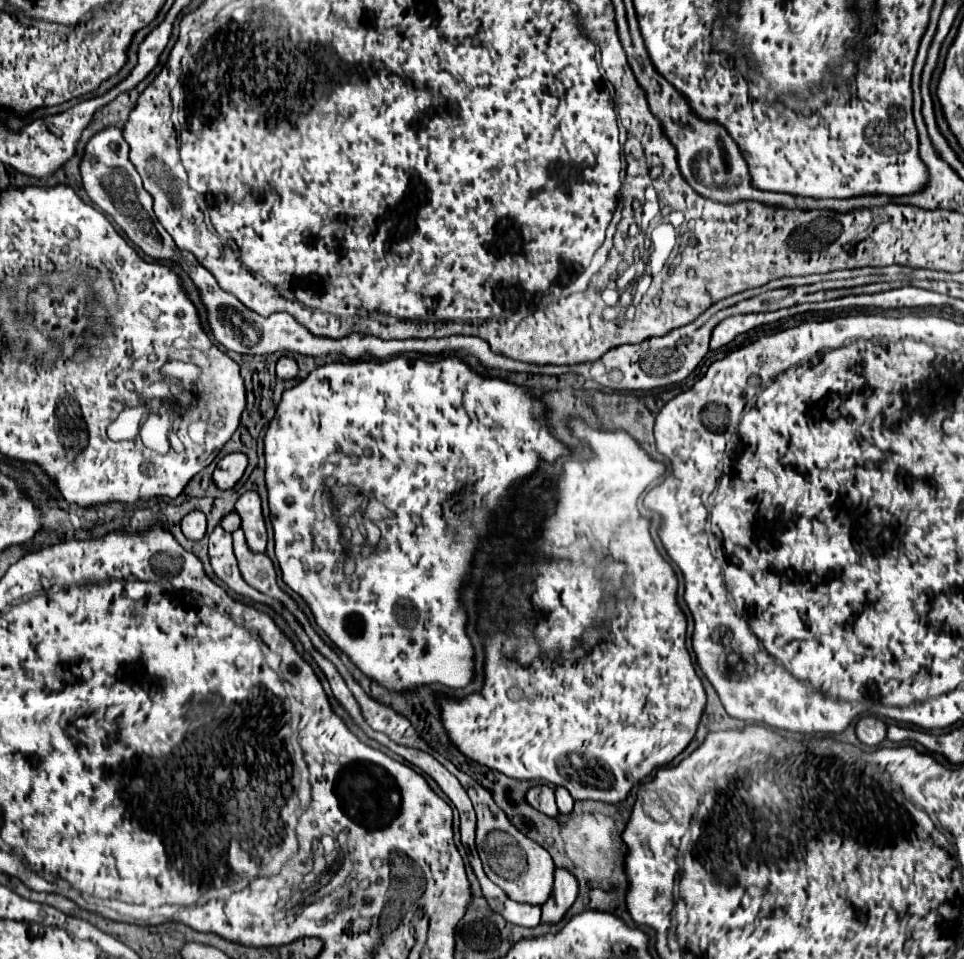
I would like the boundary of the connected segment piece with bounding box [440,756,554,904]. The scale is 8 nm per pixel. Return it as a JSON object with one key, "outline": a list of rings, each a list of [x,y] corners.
{"outline":[[[440,756],[440,764],[444,764],[458,778],[458,782],[468,792],[468,796],[474,804],[474,810],[478,816],[476,848],[480,848],[478,854],[484,864],[486,876],[516,902],[542,904],[544,900],[548,900],[548,896],[552,892],[552,874],[554,874],[554,862],[552,862],[550,854],[512,826],[512,822],[504,816],[504,812],[500,808],[496,808],[488,790],[484,790],[468,774],[464,774],[456,766],[452,766],[452,762],[448,758]]]}

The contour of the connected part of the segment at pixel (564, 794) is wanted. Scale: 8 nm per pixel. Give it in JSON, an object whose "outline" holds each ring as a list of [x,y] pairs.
{"outline":[[[558,786],[554,792],[556,792],[556,804],[558,804],[560,814],[570,814],[574,808],[574,800],[572,800],[570,792],[564,786]]]}

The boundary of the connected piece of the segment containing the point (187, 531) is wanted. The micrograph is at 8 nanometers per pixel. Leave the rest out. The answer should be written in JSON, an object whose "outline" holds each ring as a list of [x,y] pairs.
{"outline":[[[194,510],[182,518],[182,532],[188,540],[202,540],[206,534],[206,516],[200,510]]]}

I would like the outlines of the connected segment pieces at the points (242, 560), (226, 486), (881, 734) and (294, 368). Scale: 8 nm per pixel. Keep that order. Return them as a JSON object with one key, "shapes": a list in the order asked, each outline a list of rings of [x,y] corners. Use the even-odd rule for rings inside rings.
{"shapes":[[[[236,530],[234,534],[234,554],[236,554],[236,560],[238,560],[238,568],[240,568],[240,574],[242,578],[246,580],[246,584],[250,584],[252,588],[256,588],[258,592],[266,594],[266,596],[272,596],[276,600],[280,600],[286,608],[290,608],[290,612],[300,612],[302,614],[302,620],[298,620],[304,628],[304,632],[308,632],[308,618],[304,616],[304,612],[298,608],[298,604],[286,596],[278,584],[276,584],[276,572],[274,572],[274,566],[270,562],[270,558],[266,554],[260,554],[260,556],[254,556],[252,552],[248,552],[248,546],[246,546],[246,540],[244,540],[244,532],[242,530]]],[[[240,452],[236,454],[228,454],[224,456],[216,470],[214,470],[214,484],[220,488],[220,490],[230,490],[236,486],[236,482],[242,478],[244,470],[248,466],[248,458]]],[[[864,716],[856,724],[856,736],[866,746],[878,746],[886,740],[886,722],[876,716]]],[[[282,356],[282,358],[278,360],[278,364],[276,364],[276,374],[278,374],[278,378],[290,380],[290,378],[296,376],[296,372],[298,372],[298,364],[296,364],[294,358]]]]}

